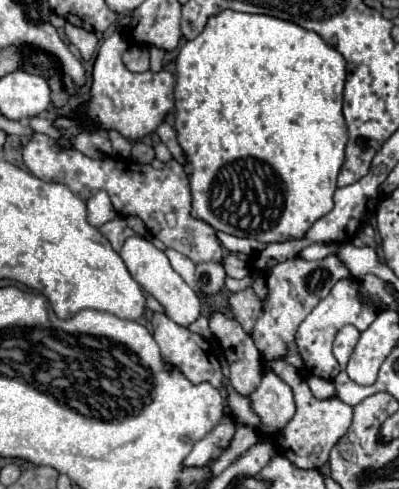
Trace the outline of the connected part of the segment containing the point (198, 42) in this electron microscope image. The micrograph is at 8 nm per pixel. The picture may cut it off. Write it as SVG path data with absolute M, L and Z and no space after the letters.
M222 10L220 14L216 16L210 16L208 18L208 24L204 26L204 30L194 38L194 40L188 40L182 48L180 48L180 54L176 58L176 134L178 134L178 142L186 154L186 174L190 176L190 188L192 188L192 214L196 218L202 218L204 222L208 222L210 226L214 226L214 230L222 230L222 232L228 232L232 236L248 236L248 238L256 238L260 242L280 242L282 238L302 238L302 234L306 234L306 230L318 220L322 218L322 214L326 214L332 206L332 194L336 190L336 176L342 168L342 162L344 162L344 146L346 146L346 140L348 140L348 134L346 134L346 122L344 122L344 116L342 116L342 94L344 94L344 80L346 80L346 60L344 56L334 50L332 46L328 46L316 32L312 30L304 30L302 26L294 24L294 22L288 22L288 20L280 20L280 18L274 18L274 16L266 16L266 14L246 14L246 12L234 12L234 10Z

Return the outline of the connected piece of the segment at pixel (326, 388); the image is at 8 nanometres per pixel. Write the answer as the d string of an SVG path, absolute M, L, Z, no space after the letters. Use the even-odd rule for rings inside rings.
M308 376L308 386L318 400L334 396L334 384L330 380L324 380L324 378L318 378L318 376Z

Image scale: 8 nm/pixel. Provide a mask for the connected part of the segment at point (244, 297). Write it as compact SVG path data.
M244 288L230 296L230 312L242 324L246 332L252 332L258 314L262 314L262 300L256 296L252 288Z

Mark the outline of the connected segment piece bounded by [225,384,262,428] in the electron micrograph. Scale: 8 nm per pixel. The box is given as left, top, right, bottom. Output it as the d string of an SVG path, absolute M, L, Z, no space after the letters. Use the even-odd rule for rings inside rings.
M230 384L225 387L229 392L227 401L231 409L231 415L237 423L256 426L256 428L258 428L258 426L262 424L262 420L260 420L260 416L252 410L250 398L237 393Z

